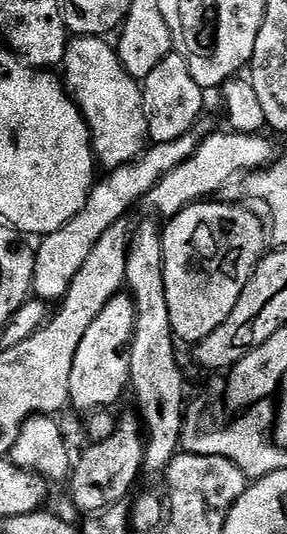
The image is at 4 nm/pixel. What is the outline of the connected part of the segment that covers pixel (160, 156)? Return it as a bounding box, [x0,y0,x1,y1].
[32,120,214,302]

